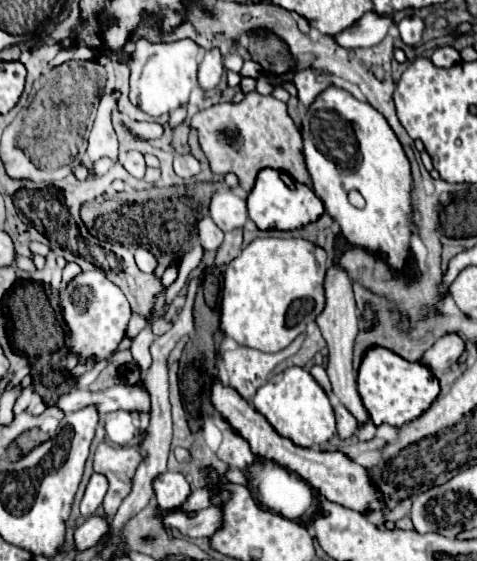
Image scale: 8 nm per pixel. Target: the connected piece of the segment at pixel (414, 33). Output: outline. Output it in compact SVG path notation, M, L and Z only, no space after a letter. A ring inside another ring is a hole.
M408 16L398 24L400 30L400 38L404 44L408 46L416 46L422 40L422 32L424 32L424 22L418 16Z

